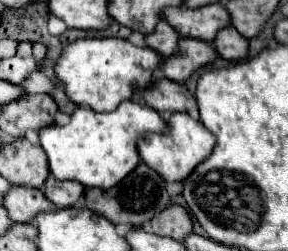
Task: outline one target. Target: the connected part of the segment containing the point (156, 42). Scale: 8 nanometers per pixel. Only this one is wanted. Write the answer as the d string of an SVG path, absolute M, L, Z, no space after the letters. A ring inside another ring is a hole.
M161 19L155 31L151 35L145 35L145 43L153 51L157 51L161 57L171 57L177 53L177 37L179 37L177 31L167 21Z

